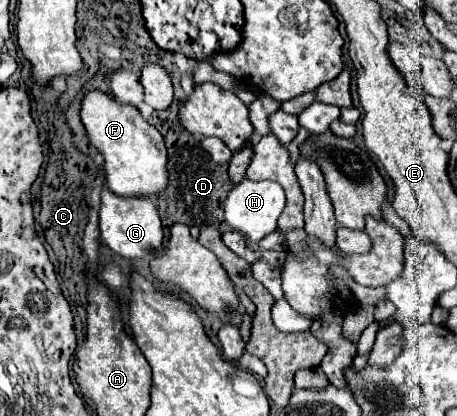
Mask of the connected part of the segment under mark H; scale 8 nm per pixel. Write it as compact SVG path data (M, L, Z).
M244 177L226 195L224 219L234 231L240 231L250 241L258 243L262 237L266 237L268 233L276 231L276 221L278 221L278 217L280 217L280 213L284 209L284 203L286 203L284 189L280 189L278 183L272 183L272 181L250 181L250 179Z

